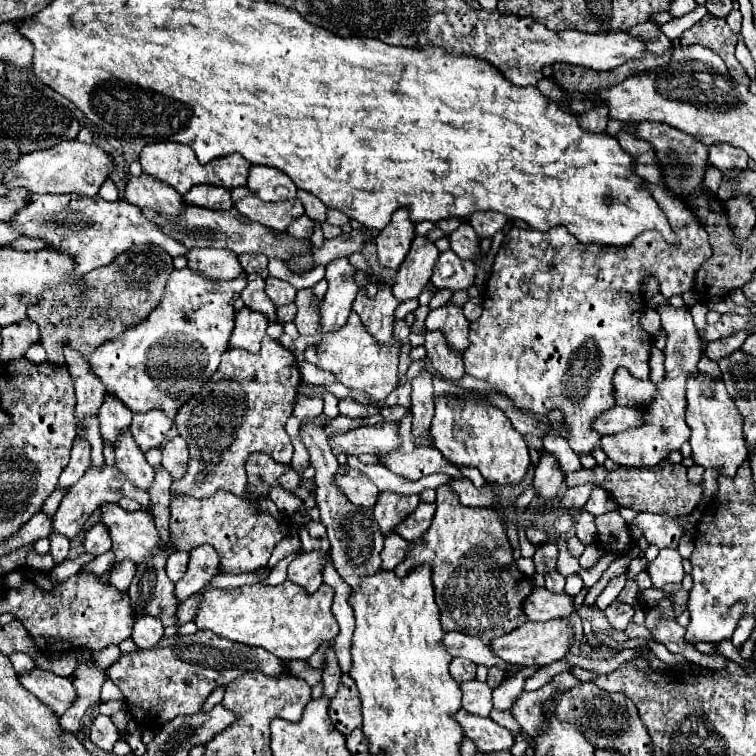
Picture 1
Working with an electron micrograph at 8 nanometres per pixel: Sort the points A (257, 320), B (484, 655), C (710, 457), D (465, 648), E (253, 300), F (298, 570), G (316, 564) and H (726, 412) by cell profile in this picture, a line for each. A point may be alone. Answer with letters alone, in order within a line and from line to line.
A
B D
C H
E
F G

